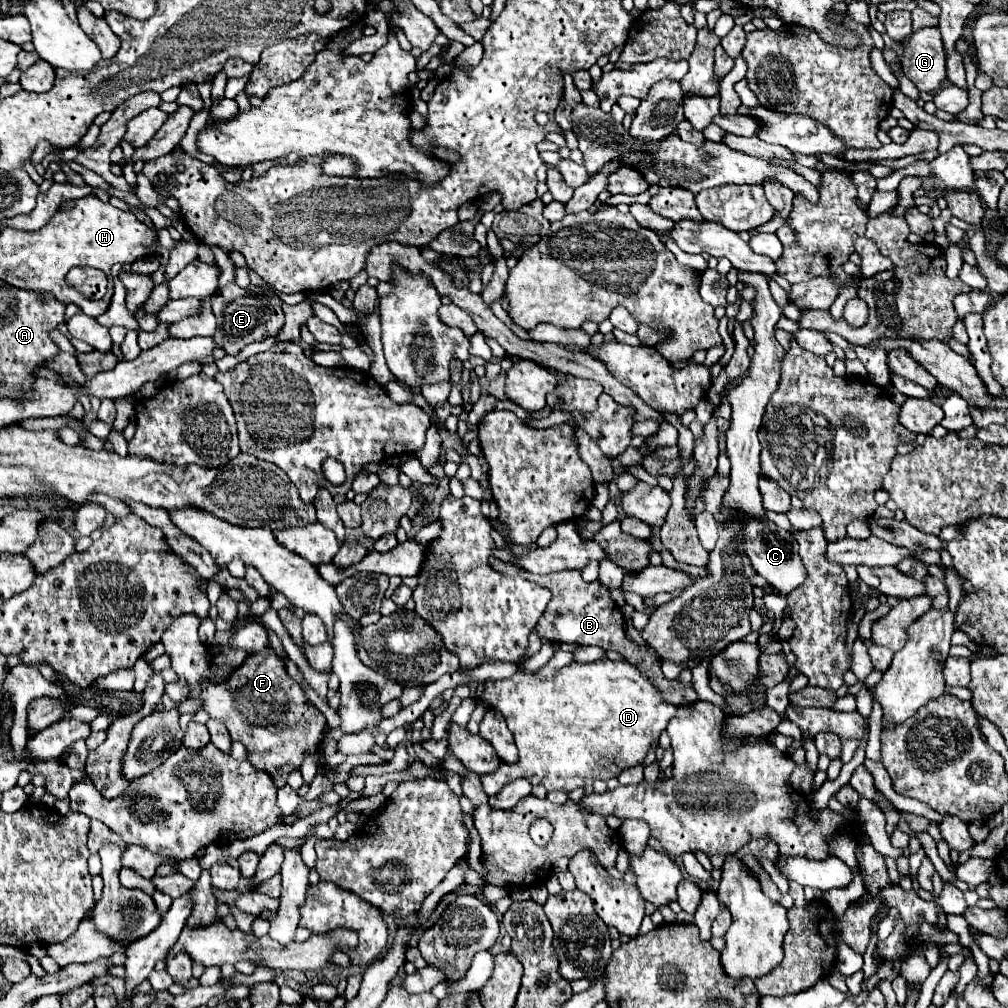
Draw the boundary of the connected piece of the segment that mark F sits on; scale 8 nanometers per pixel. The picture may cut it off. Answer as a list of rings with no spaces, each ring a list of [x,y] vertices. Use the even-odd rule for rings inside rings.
[[[210,646],[198,650],[186,658],[186,680],[192,686],[192,698],[204,700],[204,710],[210,718],[222,720],[232,736],[244,744],[248,752],[248,762],[260,772],[270,772],[276,788],[286,786],[290,772],[300,770],[304,754],[318,752],[324,740],[326,718],[322,712],[306,700],[298,682],[294,682],[282,664],[282,660],[272,650],[262,650],[252,654],[224,684],[202,684],[200,676],[208,672],[212,664]]]

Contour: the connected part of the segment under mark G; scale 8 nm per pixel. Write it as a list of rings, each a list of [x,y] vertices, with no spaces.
[[[920,28],[904,44],[902,70],[920,92],[936,92],[946,82],[946,52],[938,28]]]

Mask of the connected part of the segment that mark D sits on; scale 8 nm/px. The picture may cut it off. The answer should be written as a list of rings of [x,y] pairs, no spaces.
[[[596,660],[590,664],[572,662],[570,666],[564,666],[554,680],[548,682],[542,682],[534,672],[518,672],[508,680],[486,682],[482,700],[490,708],[504,714],[520,752],[520,760],[516,764],[500,764],[494,774],[482,776],[482,786],[488,796],[516,778],[526,778],[530,784],[542,784],[548,792],[570,792],[574,788],[586,786],[586,782],[606,782],[616,778],[622,770],[644,762],[650,746],[660,738],[660,732],[666,730],[666,724],[676,714],[676,706],[666,704],[660,690],[648,680],[648,676],[628,660]]]

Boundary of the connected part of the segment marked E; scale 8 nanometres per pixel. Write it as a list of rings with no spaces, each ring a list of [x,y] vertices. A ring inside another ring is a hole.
[[[232,282],[220,288],[218,292],[214,292],[214,296],[210,298],[212,312],[218,320],[216,332],[214,332],[216,348],[222,348],[230,356],[240,354],[240,350],[252,342],[262,342],[270,336],[276,336],[284,326],[284,312],[280,308],[280,302],[282,302],[280,296],[276,296],[268,288],[256,288],[256,290],[258,292],[250,292],[250,290],[242,292],[242,288],[238,288]]]

